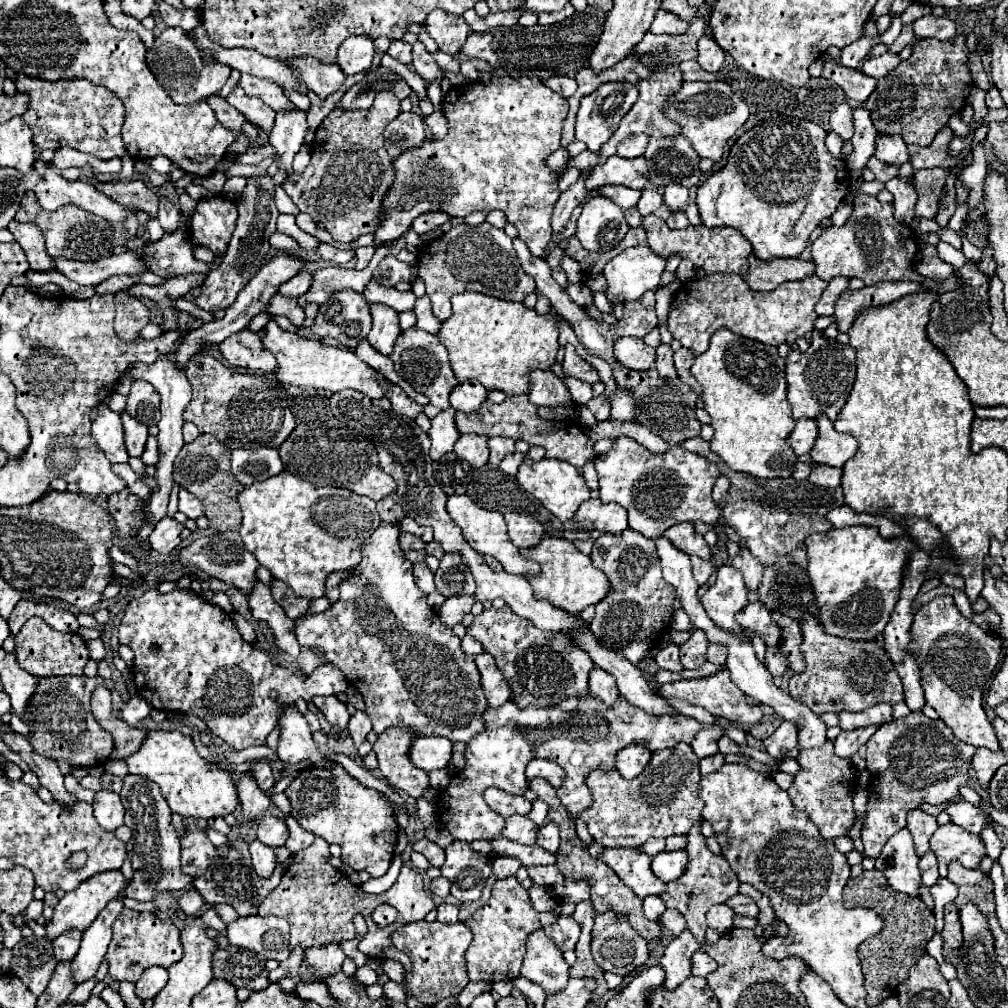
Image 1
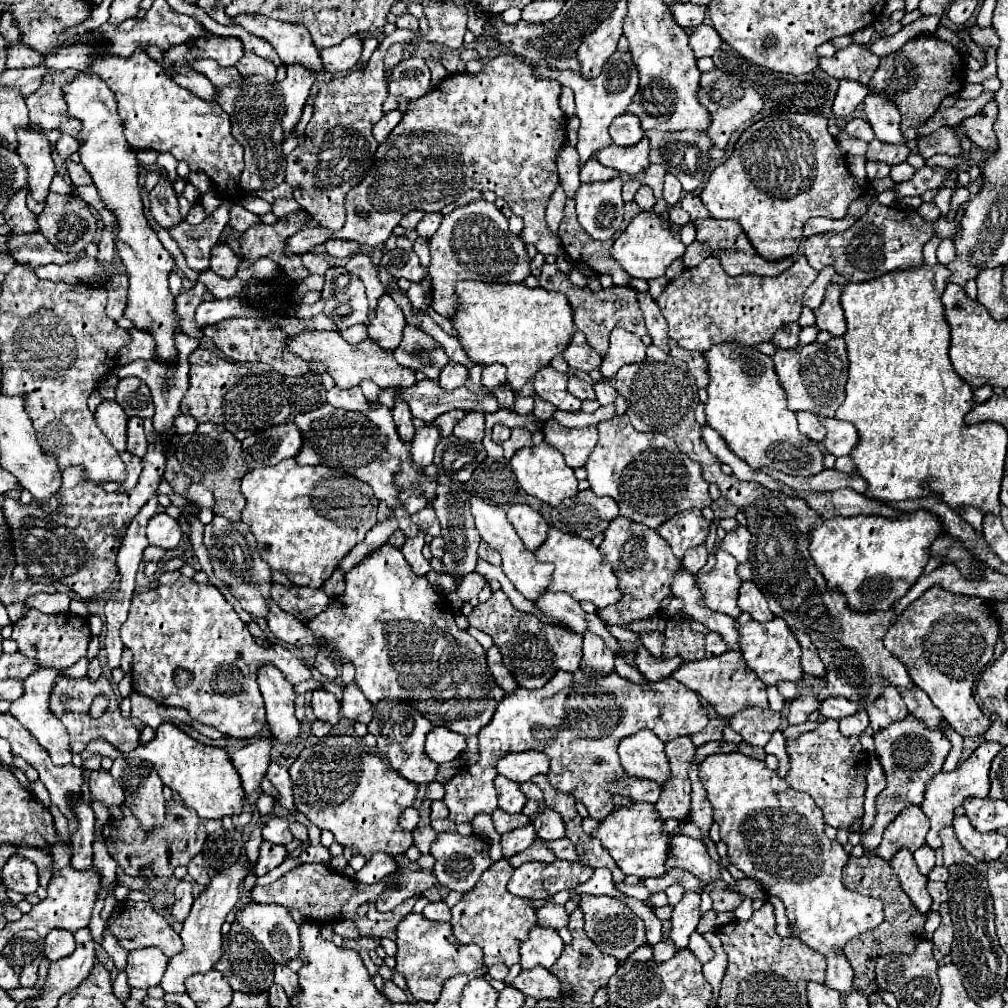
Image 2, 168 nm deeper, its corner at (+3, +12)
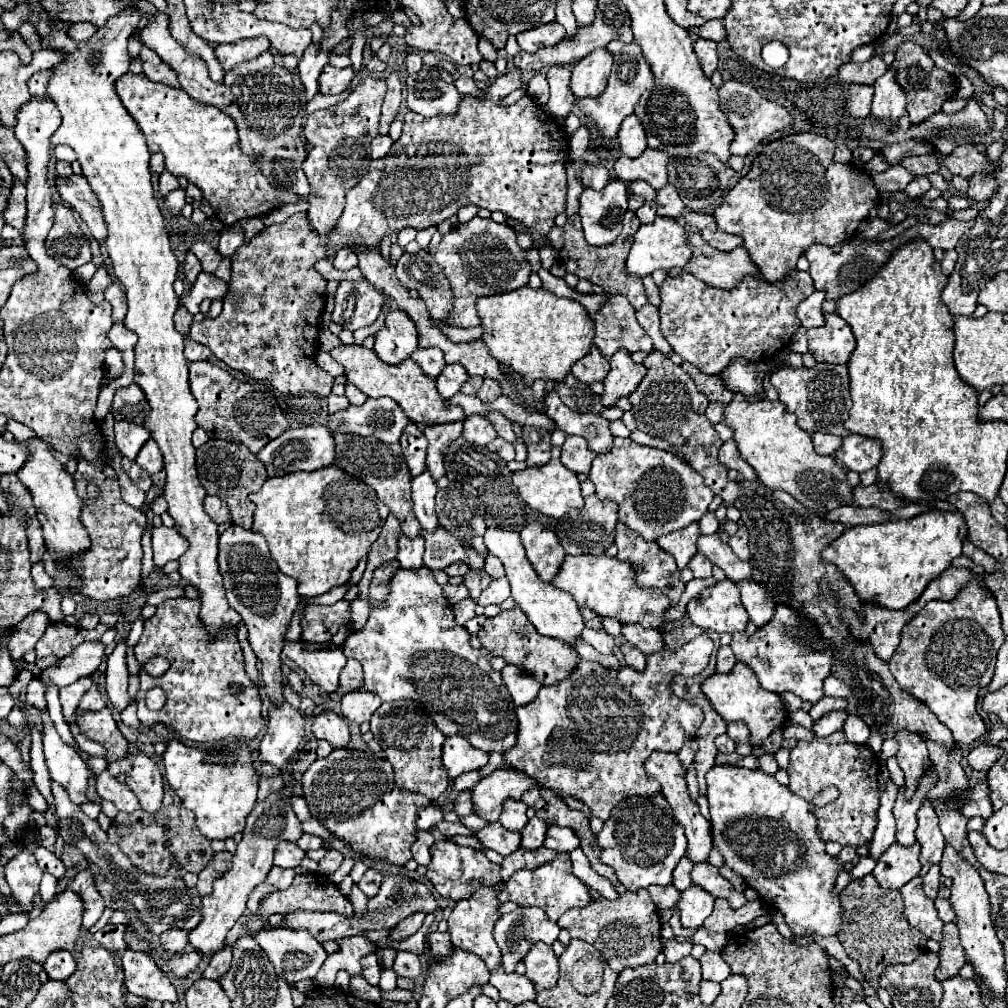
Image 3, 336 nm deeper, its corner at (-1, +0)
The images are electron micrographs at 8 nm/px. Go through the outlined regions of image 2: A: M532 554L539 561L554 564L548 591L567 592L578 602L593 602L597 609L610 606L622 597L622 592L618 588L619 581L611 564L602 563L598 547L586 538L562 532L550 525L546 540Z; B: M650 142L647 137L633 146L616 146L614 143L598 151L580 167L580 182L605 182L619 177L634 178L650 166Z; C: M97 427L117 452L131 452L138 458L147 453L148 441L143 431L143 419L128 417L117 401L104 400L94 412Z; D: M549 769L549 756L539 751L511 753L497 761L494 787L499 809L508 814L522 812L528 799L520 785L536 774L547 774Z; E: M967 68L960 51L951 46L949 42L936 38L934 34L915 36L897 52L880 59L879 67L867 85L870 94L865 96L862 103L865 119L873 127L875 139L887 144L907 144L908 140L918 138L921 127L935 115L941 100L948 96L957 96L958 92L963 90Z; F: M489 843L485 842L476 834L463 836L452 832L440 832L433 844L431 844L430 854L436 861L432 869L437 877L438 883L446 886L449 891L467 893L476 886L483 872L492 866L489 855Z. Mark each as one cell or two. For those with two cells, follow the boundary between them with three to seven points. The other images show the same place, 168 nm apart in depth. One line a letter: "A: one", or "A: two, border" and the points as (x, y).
A: one
B: two, border (593, 157), (602, 165), (616, 169), (623, 176)
C: two, border (128, 417), (125, 433), (126, 450)
D: two, border (498, 775), (505, 775), (520, 784)
E: two, border (870, 93), (882, 93), (892, 102), (899, 112), (900, 131), (907, 140)
F: one

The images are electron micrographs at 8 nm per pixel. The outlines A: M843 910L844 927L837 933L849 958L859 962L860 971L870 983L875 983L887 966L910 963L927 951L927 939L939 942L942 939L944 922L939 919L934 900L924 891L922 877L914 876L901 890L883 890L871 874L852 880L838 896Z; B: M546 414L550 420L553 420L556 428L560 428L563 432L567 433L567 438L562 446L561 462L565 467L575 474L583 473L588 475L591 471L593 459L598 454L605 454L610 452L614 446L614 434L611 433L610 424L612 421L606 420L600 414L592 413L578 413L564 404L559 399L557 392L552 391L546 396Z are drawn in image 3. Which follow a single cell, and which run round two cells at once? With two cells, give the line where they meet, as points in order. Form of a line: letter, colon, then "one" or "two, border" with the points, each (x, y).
A: two, border (900, 891), (904, 918), (926, 939)
B: two, border (569, 435), (580, 435), (595, 455)

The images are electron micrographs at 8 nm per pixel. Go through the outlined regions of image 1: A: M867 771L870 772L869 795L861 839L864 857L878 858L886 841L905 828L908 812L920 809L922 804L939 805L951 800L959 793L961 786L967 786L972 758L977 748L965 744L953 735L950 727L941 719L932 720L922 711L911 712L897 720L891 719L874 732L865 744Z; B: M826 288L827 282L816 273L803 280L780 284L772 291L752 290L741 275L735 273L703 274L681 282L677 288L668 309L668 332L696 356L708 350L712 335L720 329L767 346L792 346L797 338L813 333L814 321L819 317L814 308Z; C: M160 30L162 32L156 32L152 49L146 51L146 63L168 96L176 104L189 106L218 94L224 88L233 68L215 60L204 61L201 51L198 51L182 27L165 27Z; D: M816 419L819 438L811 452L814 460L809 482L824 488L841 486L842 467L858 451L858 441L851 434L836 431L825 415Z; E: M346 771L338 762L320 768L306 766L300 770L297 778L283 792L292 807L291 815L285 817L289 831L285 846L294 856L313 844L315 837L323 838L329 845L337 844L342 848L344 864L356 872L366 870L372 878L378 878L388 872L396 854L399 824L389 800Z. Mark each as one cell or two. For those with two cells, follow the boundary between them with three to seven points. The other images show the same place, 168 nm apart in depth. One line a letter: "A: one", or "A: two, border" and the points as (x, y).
A: one
B: one
C: one
D: two, border (813, 463), (824, 463), (841, 467)
E: two, border (291, 814), (305, 829), (315, 836)

